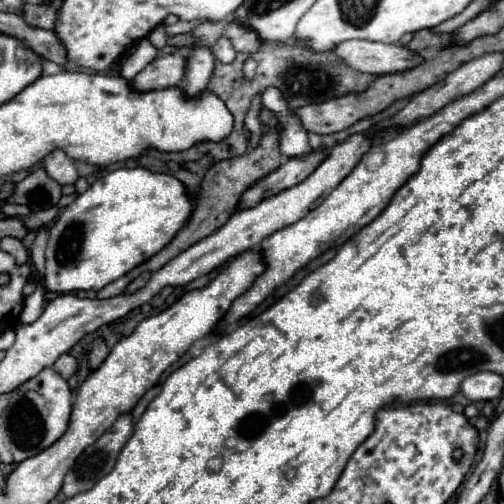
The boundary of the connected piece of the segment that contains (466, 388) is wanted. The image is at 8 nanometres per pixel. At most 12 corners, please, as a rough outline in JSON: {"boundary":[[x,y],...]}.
{"boundary":[[479,371],[461,383],[469,401],[503,395],[503,377]]}

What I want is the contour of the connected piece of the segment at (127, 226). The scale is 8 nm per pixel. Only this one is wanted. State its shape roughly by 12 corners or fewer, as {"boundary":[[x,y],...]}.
{"boundary":[[115,169],[61,211],[45,289],[103,289],[159,253],[193,203]]}

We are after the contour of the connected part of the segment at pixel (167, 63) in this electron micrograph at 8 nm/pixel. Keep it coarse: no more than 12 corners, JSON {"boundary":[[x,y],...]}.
{"boundary":[[159,55],[131,81],[135,91],[177,87],[183,55]]}

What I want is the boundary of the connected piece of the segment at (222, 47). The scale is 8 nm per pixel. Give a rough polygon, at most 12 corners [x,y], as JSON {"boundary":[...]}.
{"boundary":[[219,37],[211,51],[223,63],[235,59],[227,37]]}

